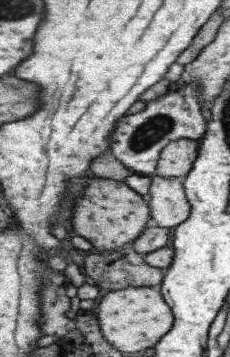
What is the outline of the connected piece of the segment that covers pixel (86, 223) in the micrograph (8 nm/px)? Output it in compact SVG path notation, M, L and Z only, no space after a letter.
M93 179L87 187L87 193L79 199L75 209L75 229L79 235L87 237L99 251L117 252L127 246L133 246L147 231L147 225L153 218L153 207L145 201L141 193L131 189L121 181Z

